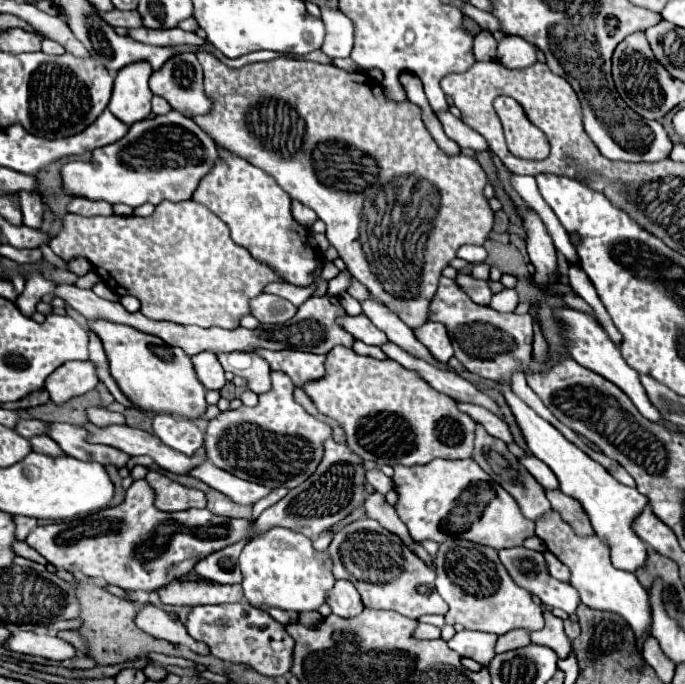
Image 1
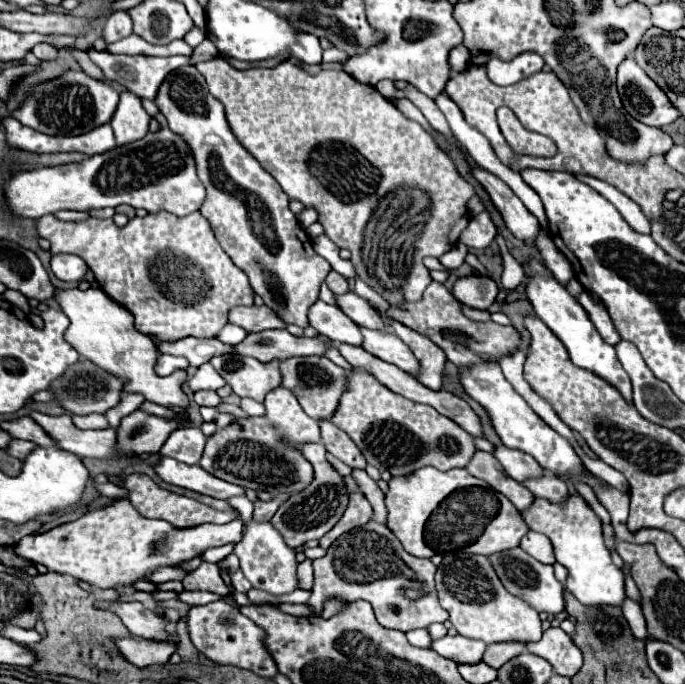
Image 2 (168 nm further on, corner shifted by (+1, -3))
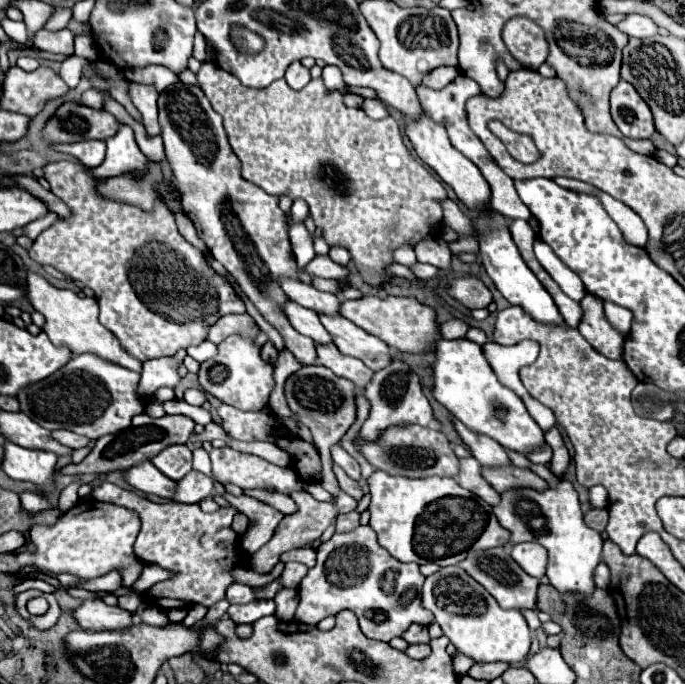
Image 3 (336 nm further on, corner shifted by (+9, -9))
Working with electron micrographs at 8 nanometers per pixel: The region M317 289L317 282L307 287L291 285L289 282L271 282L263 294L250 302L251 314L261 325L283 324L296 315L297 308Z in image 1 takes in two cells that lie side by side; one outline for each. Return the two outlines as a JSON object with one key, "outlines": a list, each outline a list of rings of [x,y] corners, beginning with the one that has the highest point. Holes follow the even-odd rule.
{"outlines":[[[[271,282],[270,284],[266,285],[264,288],[263,293],[267,294],[274,294],[276,296],[280,296],[280,298],[284,298],[288,300],[296,306],[296,308],[300,308],[302,304],[317,289],[317,282],[313,282],[312,285],[308,285],[307,287],[291,285],[289,282]]],[[[259,294],[250,302],[251,314],[261,325],[283,324],[296,315],[297,308],[292,302],[274,294]]]]}

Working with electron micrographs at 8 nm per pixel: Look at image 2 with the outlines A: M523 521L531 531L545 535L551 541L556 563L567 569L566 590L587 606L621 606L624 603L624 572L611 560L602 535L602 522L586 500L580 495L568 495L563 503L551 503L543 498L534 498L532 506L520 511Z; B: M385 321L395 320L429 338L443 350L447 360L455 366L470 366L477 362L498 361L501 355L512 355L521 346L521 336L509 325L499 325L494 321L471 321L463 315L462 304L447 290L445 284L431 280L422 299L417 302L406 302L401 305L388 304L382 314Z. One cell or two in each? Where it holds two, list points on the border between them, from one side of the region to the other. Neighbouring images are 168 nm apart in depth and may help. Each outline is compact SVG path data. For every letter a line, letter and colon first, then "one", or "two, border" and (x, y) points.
A: one
B: one

